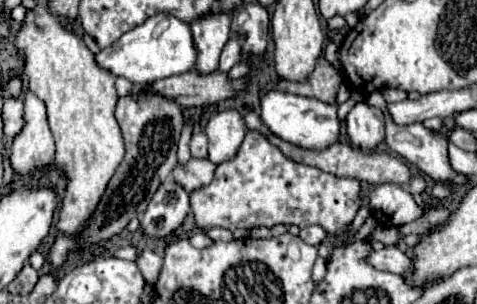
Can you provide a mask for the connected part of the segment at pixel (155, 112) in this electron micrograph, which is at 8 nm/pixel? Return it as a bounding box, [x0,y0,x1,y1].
[52,96,184,268]

